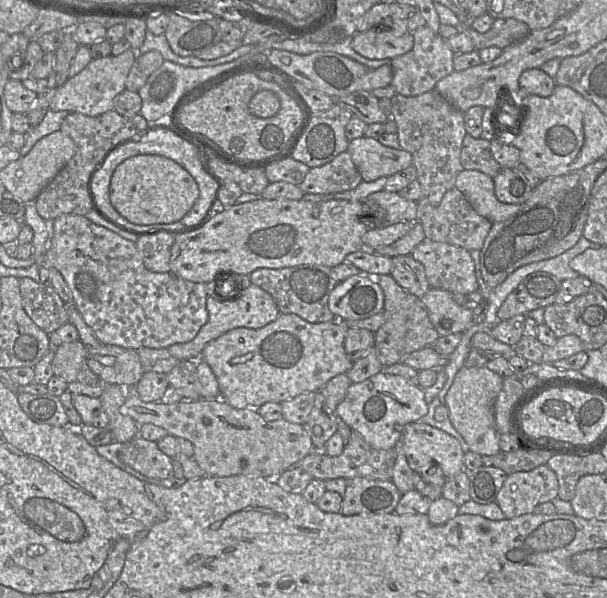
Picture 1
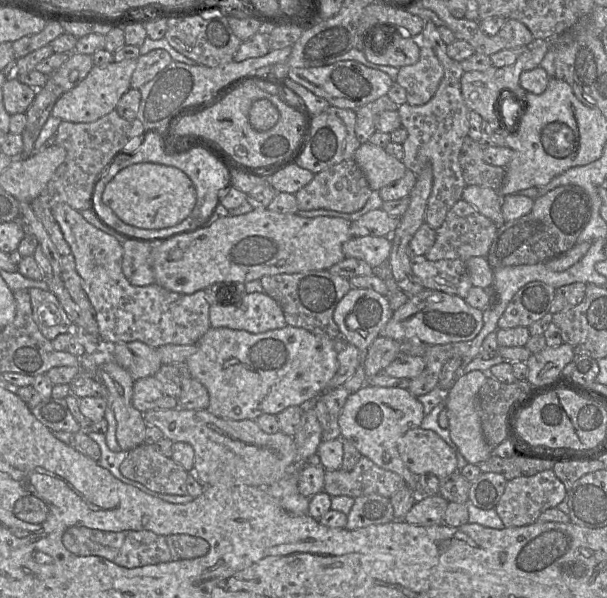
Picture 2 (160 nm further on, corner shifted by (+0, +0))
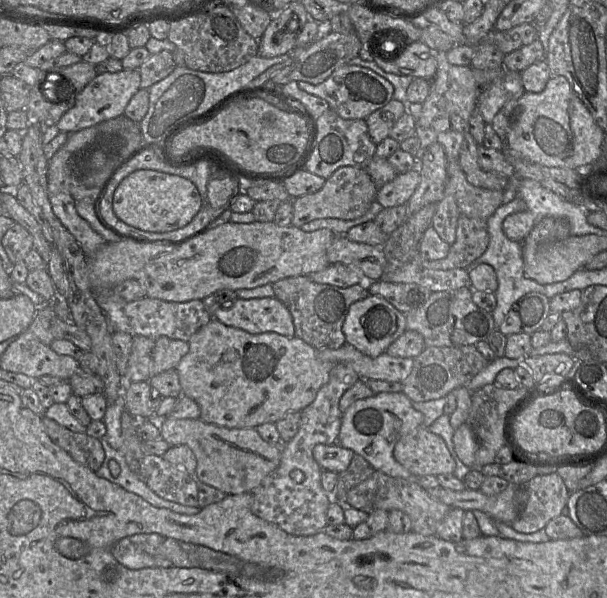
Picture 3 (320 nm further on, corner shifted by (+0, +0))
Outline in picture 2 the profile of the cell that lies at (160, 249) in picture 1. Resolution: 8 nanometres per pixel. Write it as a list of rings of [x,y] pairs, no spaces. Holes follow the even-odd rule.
[[[126,240],[122,244],[122,271],[133,286],[148,286],[155,283],[151,267],[154,242]]]

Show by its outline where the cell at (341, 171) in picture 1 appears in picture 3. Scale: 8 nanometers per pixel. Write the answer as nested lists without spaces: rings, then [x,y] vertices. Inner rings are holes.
[[[354,166],[340,167],[325,180],[323,187],[315,193],[292,198],[293,218],[291,224],[301,228],[304,224],[320,218],[353,220],[364,215],[376,200],[378,187],[367,170]]]

